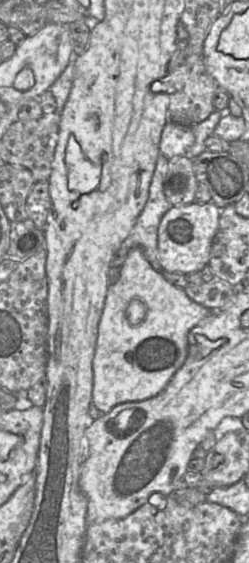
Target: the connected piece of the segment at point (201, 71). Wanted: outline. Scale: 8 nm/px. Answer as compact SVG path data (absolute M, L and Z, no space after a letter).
M189 54L185 61L162 79L165 84L175 86L175 92L170 94L168 120L193 126L208 118L215 110L213 96L217 87L214 78L208 73L203 55Z

